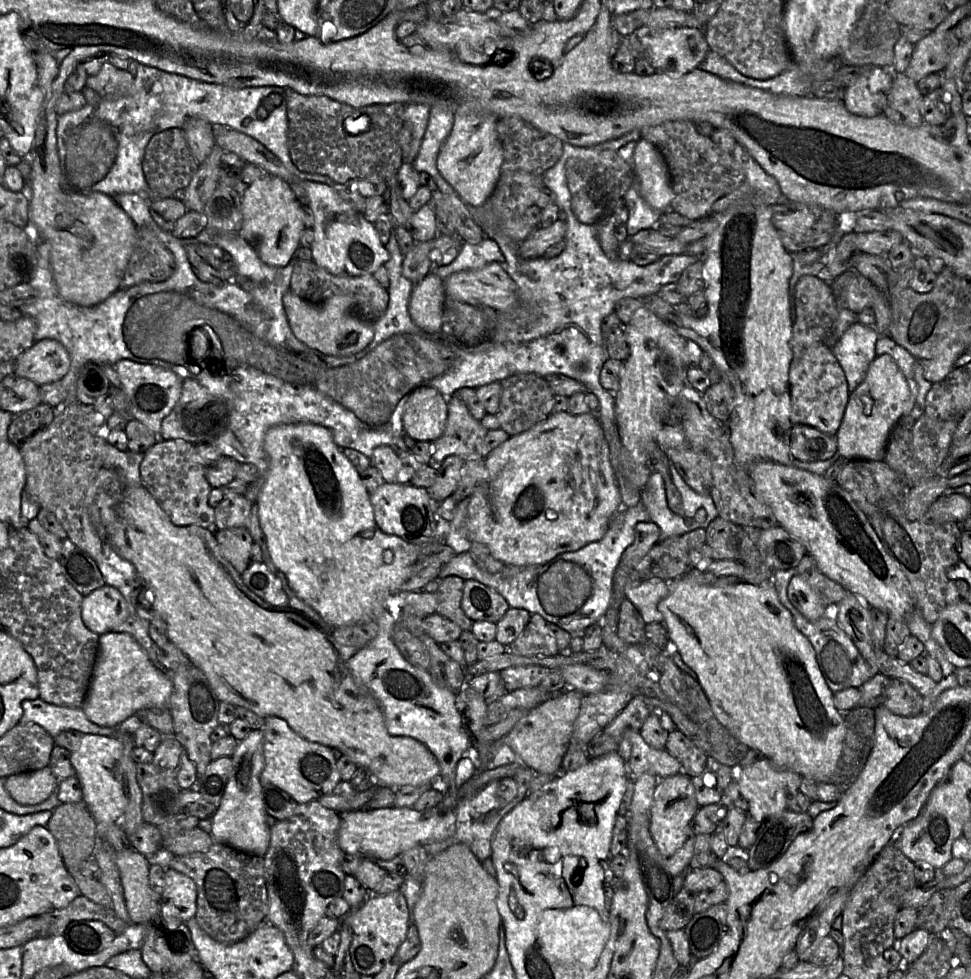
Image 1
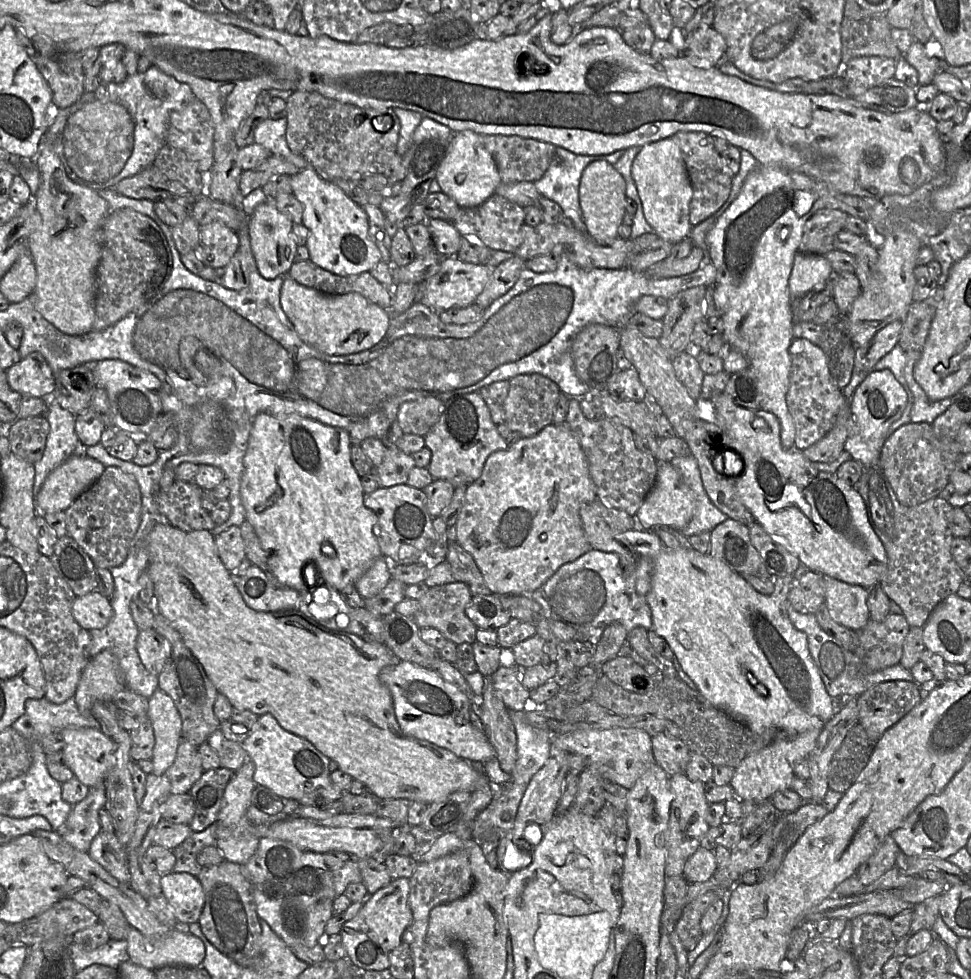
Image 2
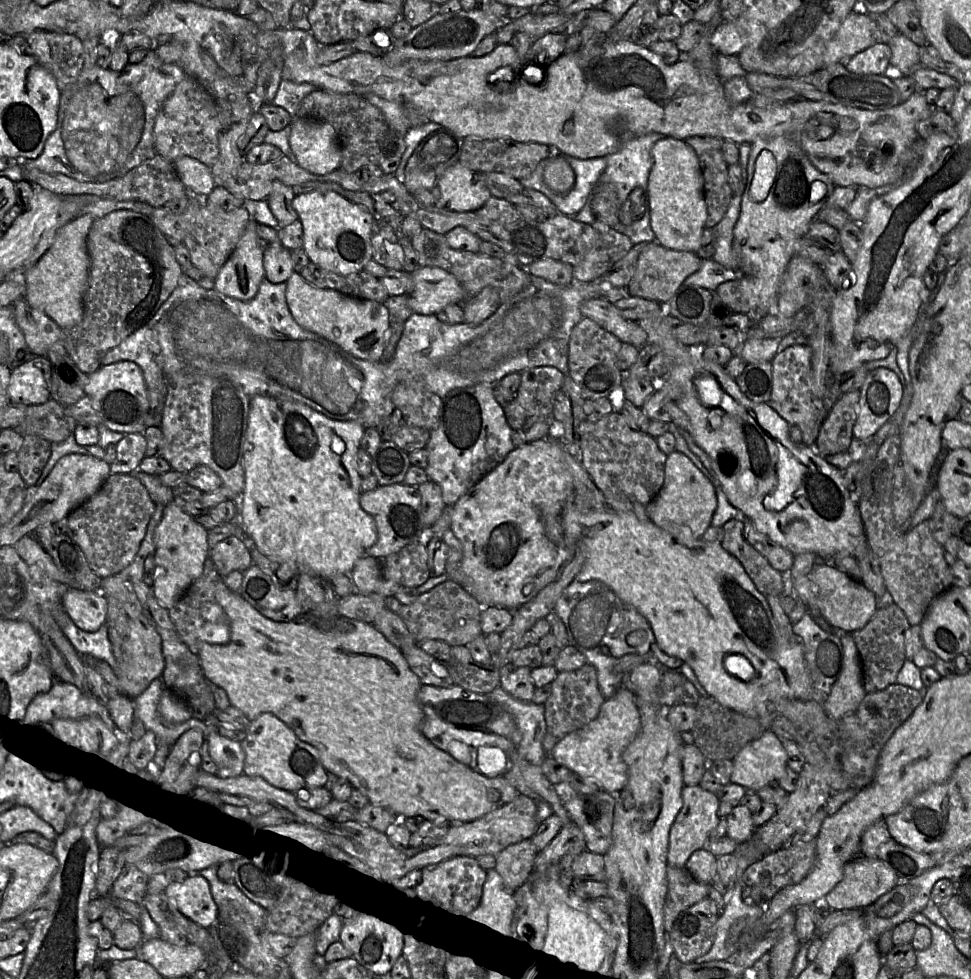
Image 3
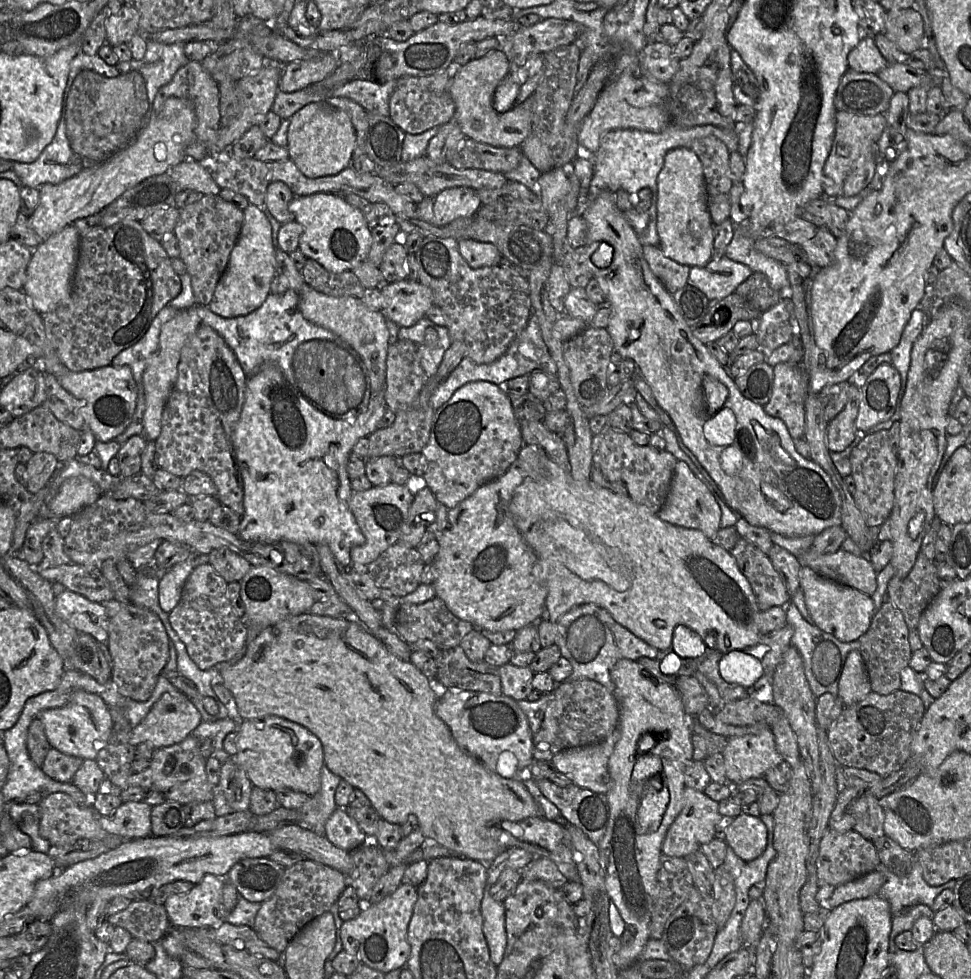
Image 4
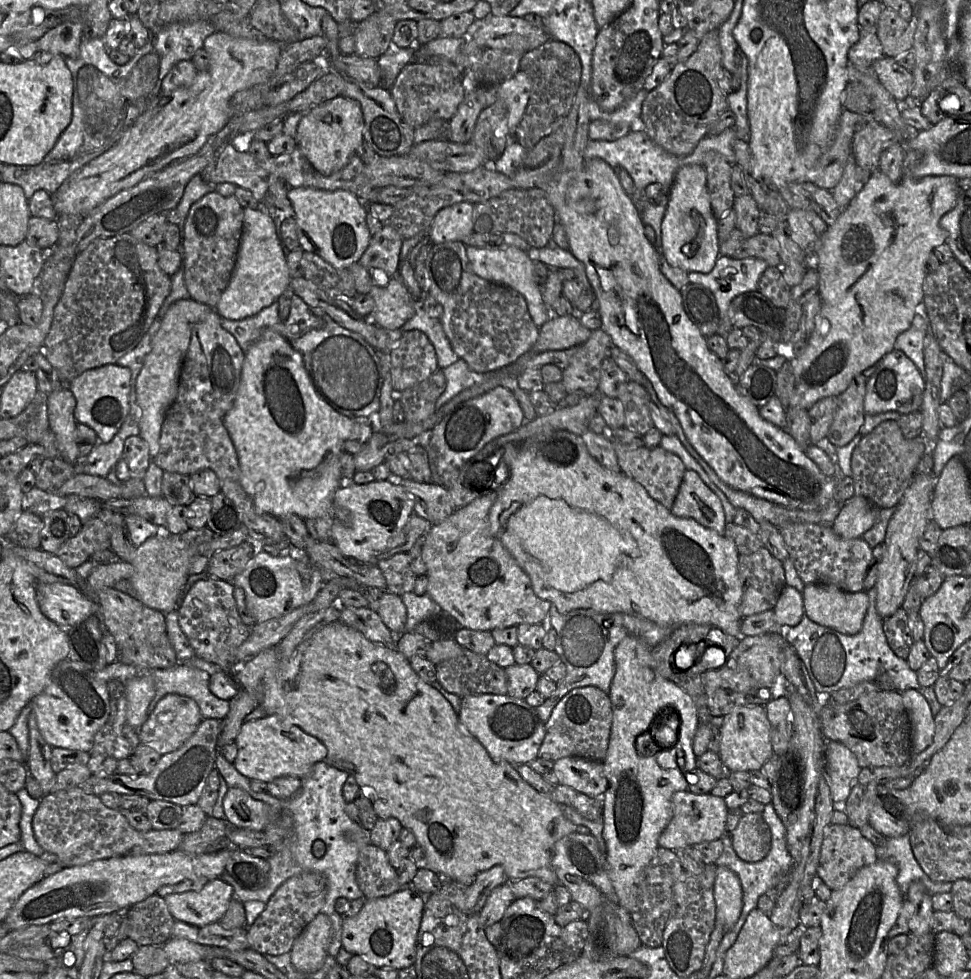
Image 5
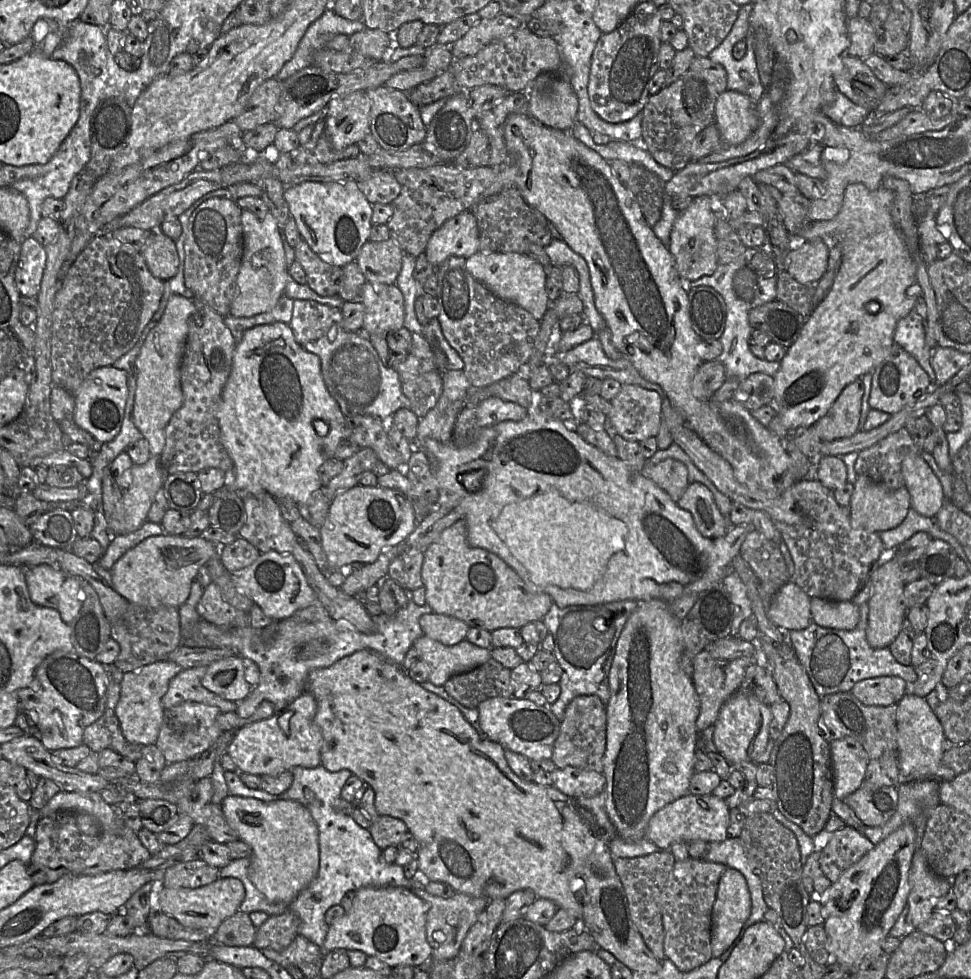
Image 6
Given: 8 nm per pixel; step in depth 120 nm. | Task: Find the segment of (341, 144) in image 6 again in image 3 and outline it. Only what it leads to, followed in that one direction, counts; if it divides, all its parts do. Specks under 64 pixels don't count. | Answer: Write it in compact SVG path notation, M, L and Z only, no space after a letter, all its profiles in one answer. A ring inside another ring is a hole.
M295 117L289 145L296 163L310 173L325 175L340 169L341 147L335 129L329 123Z

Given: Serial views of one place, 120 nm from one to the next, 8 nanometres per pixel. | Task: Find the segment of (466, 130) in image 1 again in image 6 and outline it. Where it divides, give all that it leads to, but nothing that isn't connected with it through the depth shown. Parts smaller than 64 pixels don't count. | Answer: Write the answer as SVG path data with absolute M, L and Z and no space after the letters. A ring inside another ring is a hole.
M473 210L445 221L431 236L425 254L437 267L451 256L467 259L479 251L479 230Z

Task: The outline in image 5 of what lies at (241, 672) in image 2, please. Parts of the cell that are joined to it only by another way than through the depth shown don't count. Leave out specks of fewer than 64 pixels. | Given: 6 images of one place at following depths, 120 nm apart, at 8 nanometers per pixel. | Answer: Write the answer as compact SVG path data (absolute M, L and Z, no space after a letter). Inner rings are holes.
M336 621L322 627L300 643L287 660L281 660L277 656L275 648L261 651L253 659L246 661L239 667L234 678L240 689L253 690L262 687L261 706L267 715L280 715L307 734L319 739L327 749L325 761L356 779L360 788L368 792L368 798L371 800L378 818L394 817L400 821L403 827L411 830L416 837L416 844L424 850L424 866L438 873L444 879L472 884L479 872L495 865L501 865L508 876L508 881L538 877L553 886L560 884L552 866L553 848L561 838L578 831L578 826L565 816L561 804L529 785L521 777L515 765L507 761L495 761L482 743L461 724L452 704L431 684L424 682L413 671L410 661L396 648L375 644L366 639L359 631Z

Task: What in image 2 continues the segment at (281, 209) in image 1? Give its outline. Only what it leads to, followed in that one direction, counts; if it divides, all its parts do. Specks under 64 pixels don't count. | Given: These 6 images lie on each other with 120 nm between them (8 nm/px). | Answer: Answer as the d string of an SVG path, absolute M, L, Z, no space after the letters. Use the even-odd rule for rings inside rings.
M268 200L258 205L249 216L248 234L256 266L262 277L268 280L289 272L295 262L297 244L292 233L292 220Z

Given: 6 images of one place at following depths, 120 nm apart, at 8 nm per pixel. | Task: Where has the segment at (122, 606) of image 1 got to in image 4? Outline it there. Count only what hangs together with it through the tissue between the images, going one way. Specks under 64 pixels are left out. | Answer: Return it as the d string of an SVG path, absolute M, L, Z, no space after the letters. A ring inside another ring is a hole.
M65 588L55 598L55 611L77 632L90 634L108 645L108 617L103 604Z

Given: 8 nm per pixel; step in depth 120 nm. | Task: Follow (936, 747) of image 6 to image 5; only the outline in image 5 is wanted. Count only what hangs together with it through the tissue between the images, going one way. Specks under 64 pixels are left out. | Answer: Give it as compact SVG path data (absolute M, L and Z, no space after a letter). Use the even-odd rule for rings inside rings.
M907 689L901 693L911 723L912 755L918 754L924 751L933 741L934 716L920 690Z

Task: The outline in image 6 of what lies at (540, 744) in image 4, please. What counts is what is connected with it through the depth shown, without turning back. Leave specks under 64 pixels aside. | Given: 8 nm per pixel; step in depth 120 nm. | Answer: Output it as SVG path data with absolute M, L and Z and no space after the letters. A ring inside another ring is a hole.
M596 695L575 697L566 707L561 720L560 733L553 746L551 760L559 768L574 766L603 772L606 750L607 713L606 705Z

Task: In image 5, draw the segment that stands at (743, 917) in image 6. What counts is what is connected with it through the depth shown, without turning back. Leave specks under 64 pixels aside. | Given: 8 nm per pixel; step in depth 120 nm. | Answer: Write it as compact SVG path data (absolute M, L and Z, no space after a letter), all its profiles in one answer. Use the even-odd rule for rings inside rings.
M717 866L714 898L716 920L727 932L735 925L741 914L743 891L738 875L726 866Z

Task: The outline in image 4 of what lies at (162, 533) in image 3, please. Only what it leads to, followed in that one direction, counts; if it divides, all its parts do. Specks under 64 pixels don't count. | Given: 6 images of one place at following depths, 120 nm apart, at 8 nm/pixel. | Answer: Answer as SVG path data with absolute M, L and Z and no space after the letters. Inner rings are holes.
M196 553L193 558L189 558L183 562L180 562L166 571L166 573L159 580L159 603L161 608L170 613L179 603L181 599L181 594L183 587L189 578L190 574L195 569L194 560L198 555L203 555Z

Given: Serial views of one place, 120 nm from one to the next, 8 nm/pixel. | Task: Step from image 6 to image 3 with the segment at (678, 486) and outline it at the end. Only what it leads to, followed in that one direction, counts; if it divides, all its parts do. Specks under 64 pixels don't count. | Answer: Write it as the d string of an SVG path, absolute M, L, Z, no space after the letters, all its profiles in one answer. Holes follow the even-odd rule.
M616 408L596 422L587 419L582 421L578 427L578 435L578 459L601 492L621 492L632 495L644 506L657 496L665 479L667 455L659 449L654 437L632 430Z

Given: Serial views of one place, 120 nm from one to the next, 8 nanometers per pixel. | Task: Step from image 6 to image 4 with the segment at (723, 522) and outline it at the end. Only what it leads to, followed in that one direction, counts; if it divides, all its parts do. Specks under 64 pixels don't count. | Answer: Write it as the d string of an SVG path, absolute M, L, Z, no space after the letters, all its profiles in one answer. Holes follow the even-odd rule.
M681 460L676 463L668 496L657 516L673 525L700 530L707 538L712 538L721 528L721 508L715 495L707 483Z

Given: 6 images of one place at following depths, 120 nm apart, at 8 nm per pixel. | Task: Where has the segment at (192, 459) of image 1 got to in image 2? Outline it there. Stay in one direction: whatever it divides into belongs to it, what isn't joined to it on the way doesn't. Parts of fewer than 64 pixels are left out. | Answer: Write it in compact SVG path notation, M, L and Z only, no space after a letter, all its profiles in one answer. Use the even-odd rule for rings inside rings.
M175 479L168 491L159 491L156 495L158 512L164 515L168 522L186 532L208 530L212 531L216 524L212 520L210 513L202 507L203 490L193 482L184 482Z

